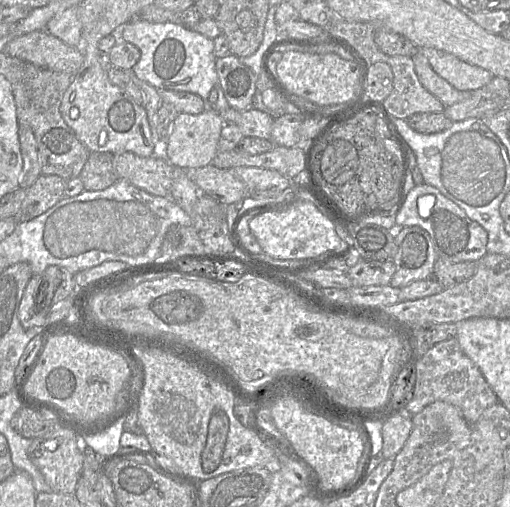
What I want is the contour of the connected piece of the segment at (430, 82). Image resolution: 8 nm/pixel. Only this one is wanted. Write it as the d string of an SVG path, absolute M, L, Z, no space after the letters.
M419 50L412 58L420 83L439 99L445 108L470 97L472 91L459 91L451 86L432 69L428 59Z

